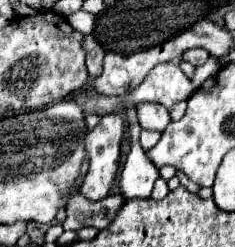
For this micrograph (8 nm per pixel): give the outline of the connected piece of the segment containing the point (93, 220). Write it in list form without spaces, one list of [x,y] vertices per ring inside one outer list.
[[[72,195],[68,199],[66,221],[62,227],[66,231],[78,231],[82,227],[106,229],[114,221],[122,203],[124,203],[124,197],[120,195],[110,195],[104,201],[96,201],[96,203],[83,195]]]

